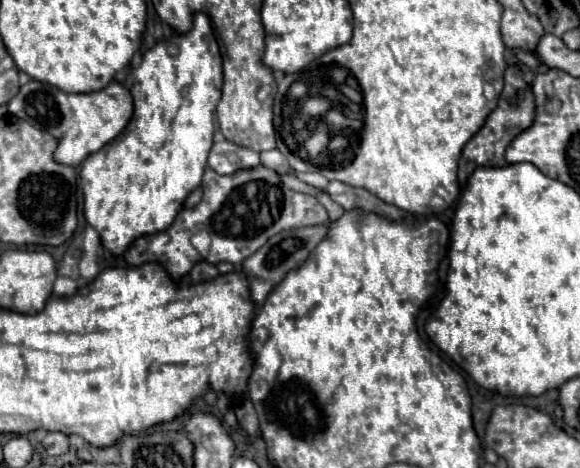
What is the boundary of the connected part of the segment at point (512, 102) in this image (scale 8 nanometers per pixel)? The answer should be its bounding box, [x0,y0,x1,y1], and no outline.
[459,65,537,189]

